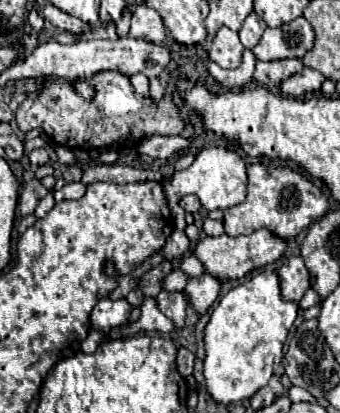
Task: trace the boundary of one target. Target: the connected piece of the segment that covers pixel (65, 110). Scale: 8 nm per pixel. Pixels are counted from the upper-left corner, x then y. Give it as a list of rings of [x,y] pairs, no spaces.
[[[106,71],[106,73],[94,73],[88,79],[90,87],[94,89],[94,97],[84,99],[80,93],[74,91],[74,81],[62,79],[62,77],[44,77],[38,81],[40,91],[36,97],[26,97],[18,109],[16,109],[16,123],[20,131],[28,133],[32,129],[44,131],[54,143],[70,147],[70,149],[134,149],[140,145],[142,139],[152,135],[180,135],[186,127],[186,121],[182,119],[180,107],[172,101],[172,97],[166,93],[158,103],[154,103],[150,97],[142,97],[134,91],[130,79],[122,73]]]

